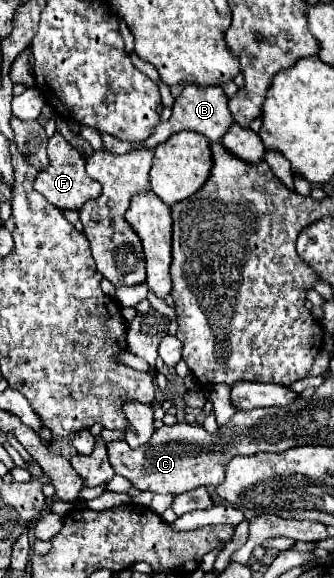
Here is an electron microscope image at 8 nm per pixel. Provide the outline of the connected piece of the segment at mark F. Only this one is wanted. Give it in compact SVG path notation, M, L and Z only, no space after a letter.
M55 133L49 143L47 143L47 155L49 155L49 167L39 171L35 177L35 191L39 191L51 205L59 207L59 209L71 209L71 211L79 211L89 199L99 197L101 193L101 185L97 181L93 181L91 177L87 177L85 173L85 157L71 147L59 133Z

